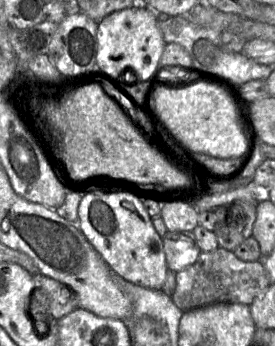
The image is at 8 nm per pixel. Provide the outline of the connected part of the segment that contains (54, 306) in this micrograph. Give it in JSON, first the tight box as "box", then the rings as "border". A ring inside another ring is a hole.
{"box":[33,275,78,320],"border":[[[43,275],[33,276],[36,277],[37,288],[43,289],[48,295],[47,318],[59,320],[78,308],[74,293],[66,285]]]}

